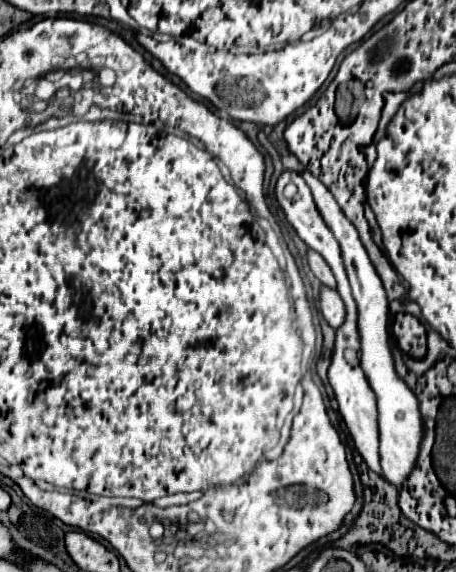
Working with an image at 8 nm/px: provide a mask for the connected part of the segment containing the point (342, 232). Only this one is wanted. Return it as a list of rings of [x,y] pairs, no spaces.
[[[303,171],[301,175],[313,193],[313,199],[317,203],[321,217],[325,219],[327,227],[333,231],[333,235],[339,241],[339,247],[343,251],[347,277],[349,277],[349,283],[353,289],[353,297],[357,299],[357,309],[359,309],[361,367],[369,379],[373,393],[377,395],[377,405],[379,405],[381,467],[383,467],[383,473],[389,479],[389,483],[393,483],[397,489],[401,489],[405,479],[411,475],[411,471],[417,465],[417,455],[419,455],[419,447],[423,441],[423,419],[421,419],[417,397],[413,395],[413,391],[405,385],[405,381],[395,371],[391,345],[389,345],[389,301],[387,301],[383,283],[381,283],[381,279],[361,243],[359,233],[353,227],[353,223],[343,215],[337,201],[333,199],[333,195],[327,191],[327,187],[319,179],[315,179],[309,171]]]

